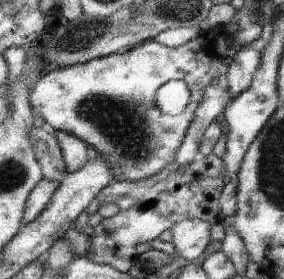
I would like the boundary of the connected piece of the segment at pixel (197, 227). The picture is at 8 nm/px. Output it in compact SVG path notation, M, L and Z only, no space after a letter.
M190 218L180 221L174 225L170 233L175 251L188 263L195 262L208 249L208 242L212 241L210 222L201 219Z

